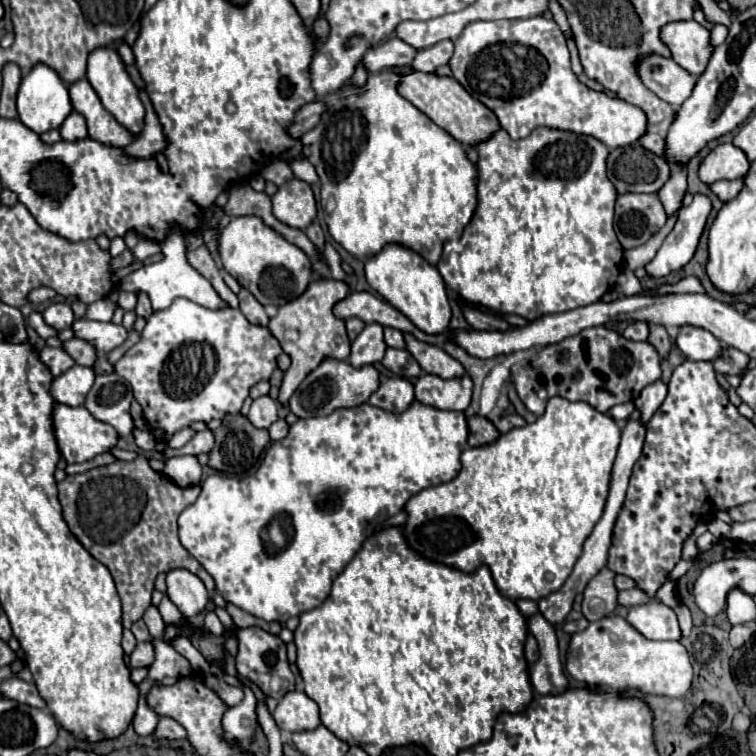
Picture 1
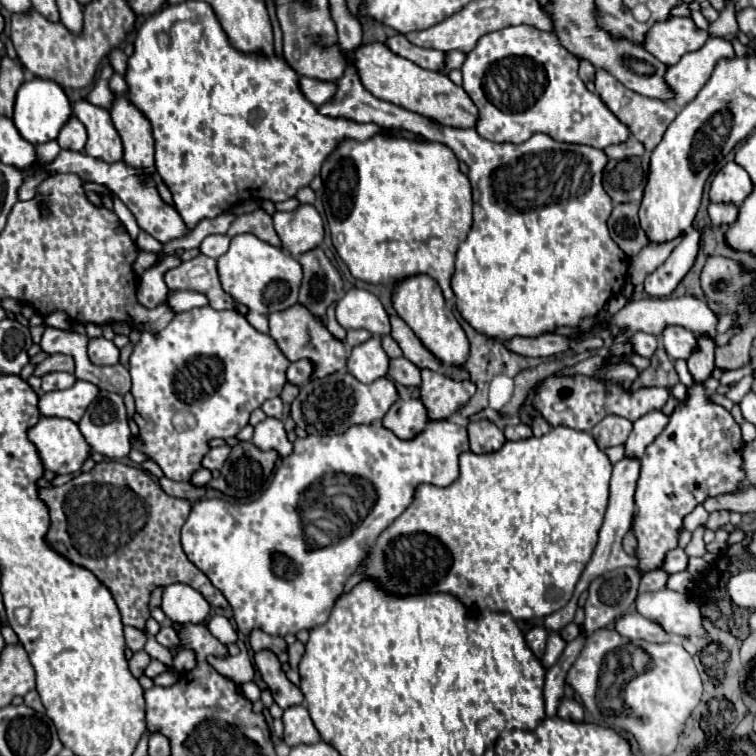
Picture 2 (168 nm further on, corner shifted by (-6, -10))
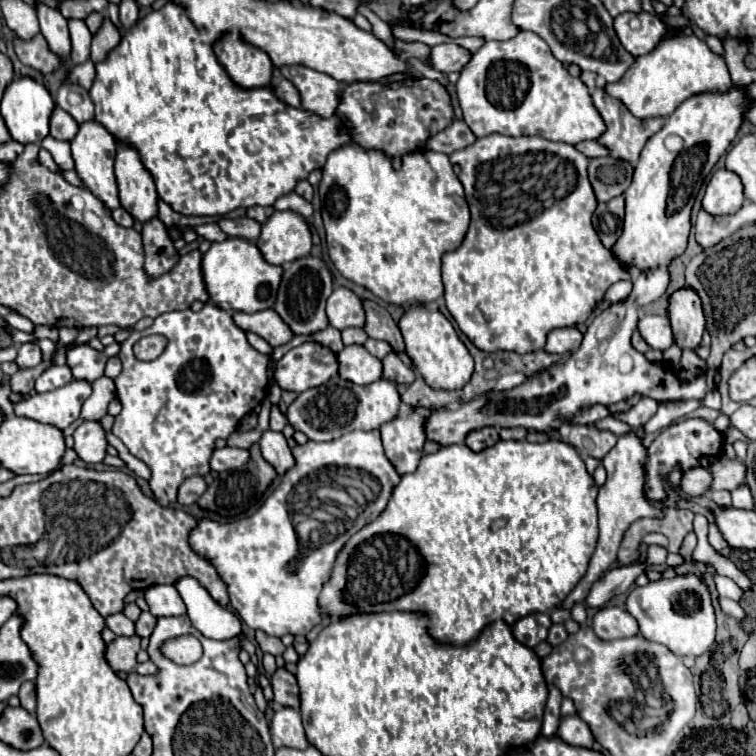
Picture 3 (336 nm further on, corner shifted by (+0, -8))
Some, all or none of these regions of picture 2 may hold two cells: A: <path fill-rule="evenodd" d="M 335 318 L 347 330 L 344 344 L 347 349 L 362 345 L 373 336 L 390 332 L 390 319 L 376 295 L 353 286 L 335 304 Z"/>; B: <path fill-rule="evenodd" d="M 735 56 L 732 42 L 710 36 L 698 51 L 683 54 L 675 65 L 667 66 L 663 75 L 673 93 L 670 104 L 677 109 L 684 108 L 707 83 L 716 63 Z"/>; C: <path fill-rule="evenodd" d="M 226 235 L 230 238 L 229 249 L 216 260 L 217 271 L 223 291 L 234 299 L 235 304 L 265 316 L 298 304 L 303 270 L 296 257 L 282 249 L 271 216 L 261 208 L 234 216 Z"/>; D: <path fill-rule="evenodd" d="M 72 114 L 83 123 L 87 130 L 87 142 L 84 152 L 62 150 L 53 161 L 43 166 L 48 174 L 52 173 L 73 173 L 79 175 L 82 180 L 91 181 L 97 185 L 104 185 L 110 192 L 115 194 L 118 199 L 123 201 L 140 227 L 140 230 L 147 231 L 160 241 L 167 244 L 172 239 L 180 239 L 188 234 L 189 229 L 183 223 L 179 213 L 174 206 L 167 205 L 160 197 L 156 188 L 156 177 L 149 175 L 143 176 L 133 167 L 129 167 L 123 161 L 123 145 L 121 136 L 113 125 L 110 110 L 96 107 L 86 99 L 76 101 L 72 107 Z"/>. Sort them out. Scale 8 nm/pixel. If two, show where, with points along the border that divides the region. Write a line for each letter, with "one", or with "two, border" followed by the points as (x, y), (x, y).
A: two, border (347, 330), (364, 328), (374, 335)
B: one
C: two, border (230, 238), (235, 234), (250, 232), (258, 238), (281, 248)
D: two, border (83, 152), (105, 162), (122, 160)

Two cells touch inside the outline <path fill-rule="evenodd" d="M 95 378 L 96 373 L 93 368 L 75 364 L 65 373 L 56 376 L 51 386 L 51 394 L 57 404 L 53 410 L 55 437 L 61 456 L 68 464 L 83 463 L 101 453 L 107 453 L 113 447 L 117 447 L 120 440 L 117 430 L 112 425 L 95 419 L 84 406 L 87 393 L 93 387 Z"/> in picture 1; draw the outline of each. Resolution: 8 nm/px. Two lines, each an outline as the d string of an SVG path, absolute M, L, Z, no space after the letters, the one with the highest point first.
M75 364L65 373L55 377L51 386L53 399L57 405L84 406L87 393L93 387L95 378L96 373L93 368Z
M56 405L53 410L53 424L59 451L68 464L83 463L101 455L101 453L107 453L113 447L117 447L120 440L117 430L112 425L95 419L85 406Z

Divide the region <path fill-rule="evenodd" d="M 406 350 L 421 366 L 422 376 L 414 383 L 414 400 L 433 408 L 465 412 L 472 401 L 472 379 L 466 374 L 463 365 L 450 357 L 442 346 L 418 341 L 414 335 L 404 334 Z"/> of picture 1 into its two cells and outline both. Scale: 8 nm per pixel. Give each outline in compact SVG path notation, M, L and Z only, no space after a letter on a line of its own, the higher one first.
M404 334L406 350L413 355L424 374L442 378L461 378L466 375L463 365L450 357L442 346L418 341L414 335Z
M422 374L414 383L414 400L433 408L465 412L472 401L472 379L468 374L461 378L442 378Z

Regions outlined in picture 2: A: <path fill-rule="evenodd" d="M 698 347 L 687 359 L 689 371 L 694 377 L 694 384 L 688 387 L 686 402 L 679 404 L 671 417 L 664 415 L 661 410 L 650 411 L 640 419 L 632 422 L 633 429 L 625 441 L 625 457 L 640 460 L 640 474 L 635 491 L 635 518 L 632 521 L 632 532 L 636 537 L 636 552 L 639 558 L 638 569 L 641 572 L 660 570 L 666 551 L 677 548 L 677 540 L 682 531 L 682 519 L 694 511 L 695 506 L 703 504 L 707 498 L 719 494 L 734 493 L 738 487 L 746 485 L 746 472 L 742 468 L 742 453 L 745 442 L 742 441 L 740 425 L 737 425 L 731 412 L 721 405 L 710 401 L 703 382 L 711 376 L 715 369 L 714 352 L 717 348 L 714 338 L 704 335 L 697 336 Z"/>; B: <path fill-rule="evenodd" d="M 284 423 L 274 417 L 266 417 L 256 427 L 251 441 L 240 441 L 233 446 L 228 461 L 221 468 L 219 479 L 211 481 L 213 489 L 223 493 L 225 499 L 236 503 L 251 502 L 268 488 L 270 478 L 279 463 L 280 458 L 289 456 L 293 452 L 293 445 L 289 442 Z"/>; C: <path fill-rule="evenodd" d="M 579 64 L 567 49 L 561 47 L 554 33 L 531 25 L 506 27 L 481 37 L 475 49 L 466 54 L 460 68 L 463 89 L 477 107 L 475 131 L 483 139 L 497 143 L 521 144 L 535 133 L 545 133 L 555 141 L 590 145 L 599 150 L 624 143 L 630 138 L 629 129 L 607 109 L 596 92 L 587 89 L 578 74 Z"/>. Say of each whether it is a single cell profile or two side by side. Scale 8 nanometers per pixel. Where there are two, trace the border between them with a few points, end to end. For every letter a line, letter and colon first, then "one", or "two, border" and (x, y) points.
A: two, border (670, 418), (662, 431), (646, 447), (642, 457), (639, 459)
B: two, border (249, 441), (263, 450), (274, 450), (280, 457)
C: one

